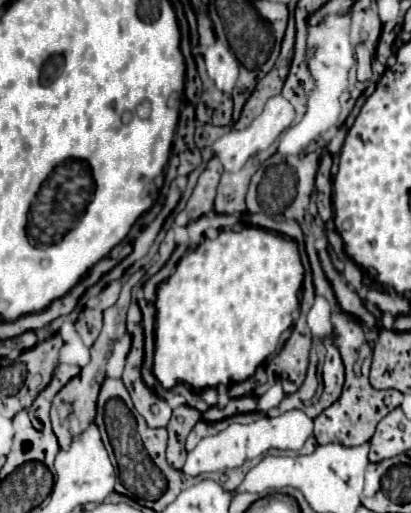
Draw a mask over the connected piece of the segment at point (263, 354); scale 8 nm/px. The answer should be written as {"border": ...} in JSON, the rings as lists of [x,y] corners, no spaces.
{"border":[[[244,226],[238,232],[220,230],[214,240],[204,240],[194,252],[186,254],[178,262],[174,274],[158,286],[154,376],[164,388],[186,382],[196,390],[214,388],[218,384],[232,386],[248,380],[256,368],[276,352],[282,332],[294,324],[302,280],[304,266],[298,244],[284,234],[258,226]]]}

